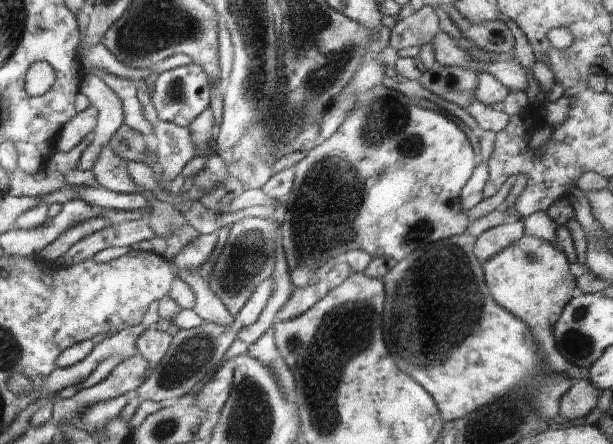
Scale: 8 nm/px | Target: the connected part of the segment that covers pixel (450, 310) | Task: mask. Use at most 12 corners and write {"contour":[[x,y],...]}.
{"contour":[[522,219],[383,276],[384,344],[446,424],[517,392],[556,423],[572,381],[494,302]]}

